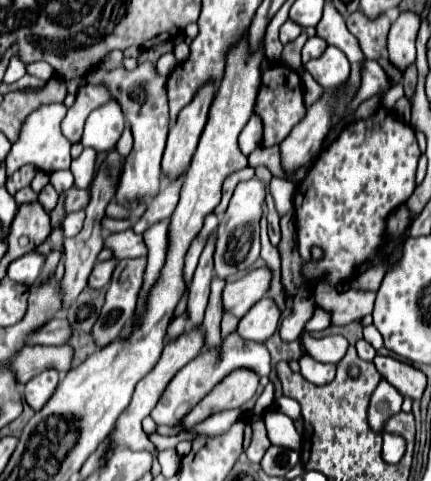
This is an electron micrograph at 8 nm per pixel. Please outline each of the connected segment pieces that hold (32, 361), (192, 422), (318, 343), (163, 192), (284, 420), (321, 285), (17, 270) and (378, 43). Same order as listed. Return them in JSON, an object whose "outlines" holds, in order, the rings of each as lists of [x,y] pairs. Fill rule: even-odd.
{"outlines":[[[[24,346],[16,356],[12,356],[12,364],[8,366],[16,378],[16,384],[26,384],[32,376],[40,374],[40,370],[54,368],[62,374],[70,370],[72,348],[70,346]]],[[[236,370],[236,374],[228,374],[228,378],[224,378],[220,386],[214,386],[214,390],[204,400],[200,400],[178,426],[186,432],[192,432],[196,424],[206,420],[214,412],[242,408],[254,396],[258,382],[260,378],[256,378],[256,374],[252,374],[250,370]]],[[[302,332],[302,340],[308,342],[306,352],[310,352],[312,358],[320,362],[336,364],[346,354],[346,348],[348,348],[348,340],[344,340],[342,336],[326,336],[326,338],[316,340],[308,332]]],[[[182,176],[172,180],[168,186],[160,188],[160,192],[154,196],[154,200],[148,204],[146,212],[136,220],[133,230],[137,234],[142,234],[148,226],[170,218],[176,204],[178,204],[178,196],[180,196],[180,186],[182,186]]],[[[270,408],[264,412],[264,424],[268,428],[268,438],[272,444],[292,450],[300,448],[300,434],[296,432],[292,418],[288,418],[286,414]]],[[[320,280],[314,286],[314,298],[320,308],[324,308],[332,314],[332,324],[344,326],[344,324],[360,320],[372,312],[376,292],[350,289],[340,293],[336,292],[334,286],[328,286],[326,282]]],[[[40,252],[24,254],[22,258],[14,260],[8,266],[8,278],[12,278],[14,282],[24,282],[26,286],[32,286],[36,282],[36,278],[40,276],[44,260],[46,260],[46,256],[42,256]]],[[[356,10],[346,18],[350,34],[356,36],[362,54],[368,60],[378,60],[386,50],[386,36],[390,30],[390,20],[386,14],[370,20],[362,10]]]]}

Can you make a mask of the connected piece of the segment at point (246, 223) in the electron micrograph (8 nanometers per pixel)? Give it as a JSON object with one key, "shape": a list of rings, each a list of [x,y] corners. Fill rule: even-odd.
{"shape":[[[258,176],[244,180],[236,186],[230,206],[218,226],[218,240],[216,240],[216,254],[214,254],[216,276],[226,280],[228,276],[244,272],[260,256],[260,218],[264,214],[264,208],[262,208],[264,198],[266,198],[266,184]]]}

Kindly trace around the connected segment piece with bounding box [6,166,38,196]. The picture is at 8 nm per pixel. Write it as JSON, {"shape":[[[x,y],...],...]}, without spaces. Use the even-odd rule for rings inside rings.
{"shape":[[[24,166],[24,168],[20,168],[20,170],[6,182],[6,190],[14,196],[20,188],[30,186],[30,182],[32,182],[32,178],[34,178],[36,172],[38,172],[38,170],[36,170],[34,166]]]}

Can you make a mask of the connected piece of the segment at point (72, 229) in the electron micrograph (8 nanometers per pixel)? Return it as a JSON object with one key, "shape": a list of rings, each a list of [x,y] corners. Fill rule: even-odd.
{"shape":[[[84,210],[70,212],[64,220],[64,236],[76,236],[82,230],[82,222],[84,222]]]}

